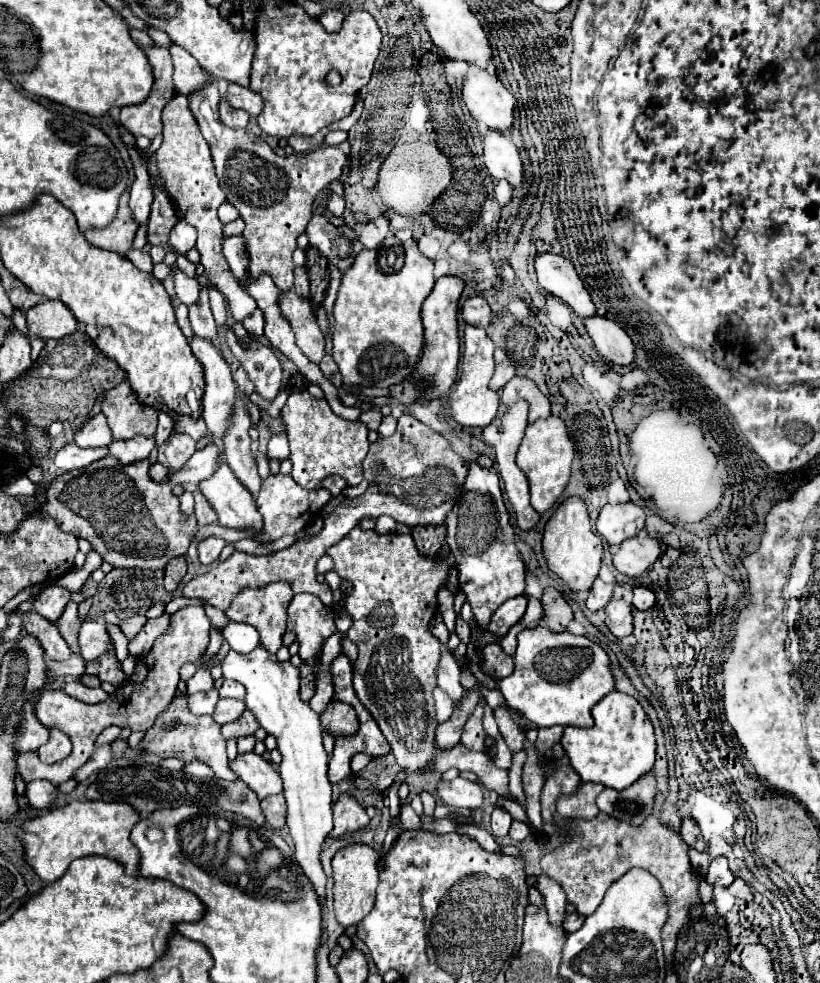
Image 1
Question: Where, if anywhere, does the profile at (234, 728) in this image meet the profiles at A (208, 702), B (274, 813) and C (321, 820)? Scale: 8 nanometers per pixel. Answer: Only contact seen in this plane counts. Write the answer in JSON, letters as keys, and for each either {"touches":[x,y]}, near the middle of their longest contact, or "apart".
{"A":"apart","B":"apart","C":{"touches":[254,716]}}

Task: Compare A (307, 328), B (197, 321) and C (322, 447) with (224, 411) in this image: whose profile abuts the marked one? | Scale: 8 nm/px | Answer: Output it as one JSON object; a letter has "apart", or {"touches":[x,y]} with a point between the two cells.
{"A":"apart","B":{"touches":[203,337]},"C":"apart"}

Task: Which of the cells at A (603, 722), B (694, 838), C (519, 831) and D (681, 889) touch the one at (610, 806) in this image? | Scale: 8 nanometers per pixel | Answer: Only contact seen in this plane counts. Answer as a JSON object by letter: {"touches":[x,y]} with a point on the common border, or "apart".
{"A":{"touches":[630,785]},"B":"apart","C":"apart","D":{"touches":[623,820]}}

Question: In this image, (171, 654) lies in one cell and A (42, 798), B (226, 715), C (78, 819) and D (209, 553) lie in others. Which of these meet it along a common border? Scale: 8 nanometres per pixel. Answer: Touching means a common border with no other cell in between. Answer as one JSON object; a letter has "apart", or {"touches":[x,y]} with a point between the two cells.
{"A":{"touches":[43,779]},"B":"apart","C":"apart","D":"apart"}

